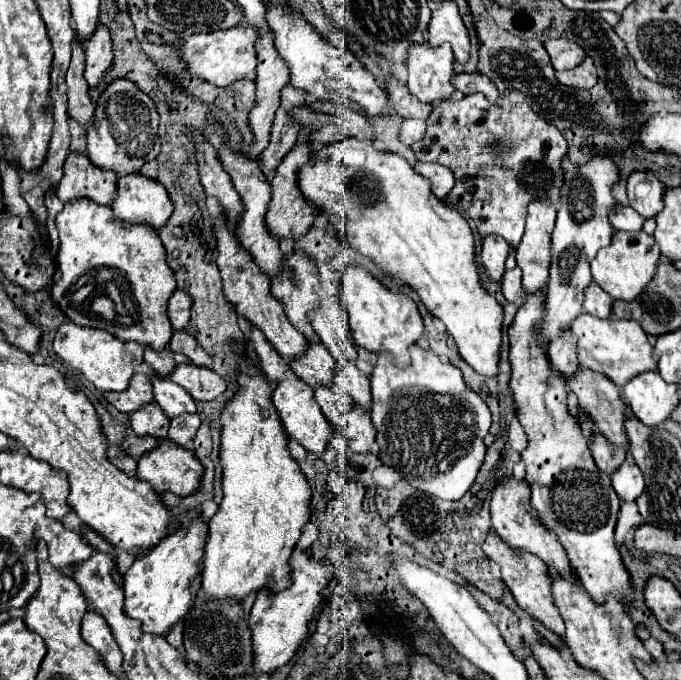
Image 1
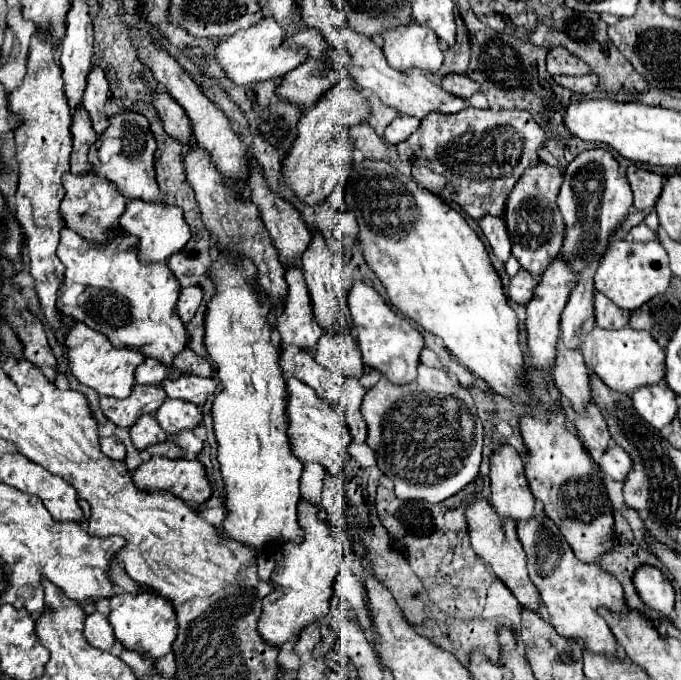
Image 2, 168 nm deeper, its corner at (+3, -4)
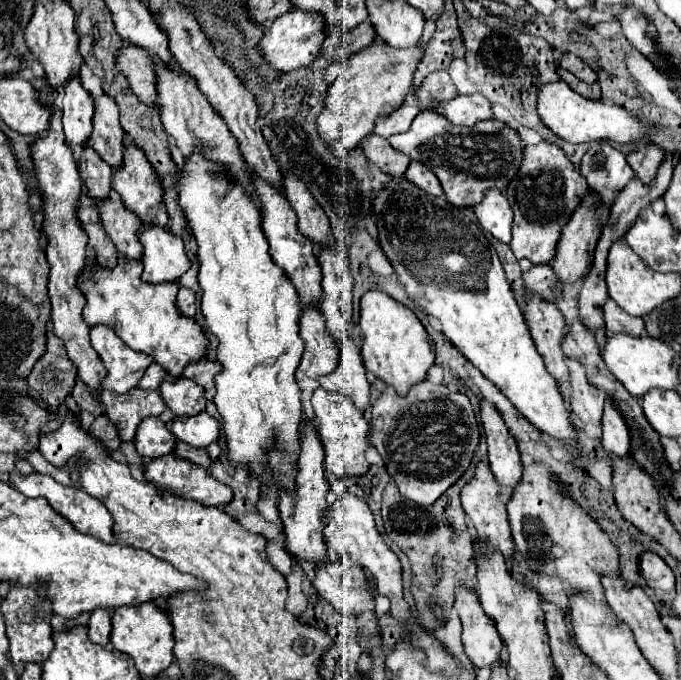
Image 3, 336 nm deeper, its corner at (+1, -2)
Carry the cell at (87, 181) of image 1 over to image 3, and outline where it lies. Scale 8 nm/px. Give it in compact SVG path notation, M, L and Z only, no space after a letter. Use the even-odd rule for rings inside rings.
M117 196L117 200L115 198L95 200L95 206L99 210L103 230L113 240L117 252L139 260L141 258L141 244L137 242L137 232L141 228L139 216L125 208L121 196Z

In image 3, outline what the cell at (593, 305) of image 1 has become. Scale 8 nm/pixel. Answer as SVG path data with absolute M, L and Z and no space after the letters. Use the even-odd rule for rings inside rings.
M611 298L603 306L603 318L607 332L629 332L629 334L643 334L643 318L641 316L631 316L625 310L621 310Z

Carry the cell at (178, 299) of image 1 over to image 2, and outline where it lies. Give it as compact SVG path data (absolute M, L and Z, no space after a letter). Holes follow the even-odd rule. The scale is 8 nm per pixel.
M189 286L189 288L181 290L179 302L177 302L177 314L185 324L189 324L193 320L197 308L201 306L201 300L203 300L203 292L199 286Z

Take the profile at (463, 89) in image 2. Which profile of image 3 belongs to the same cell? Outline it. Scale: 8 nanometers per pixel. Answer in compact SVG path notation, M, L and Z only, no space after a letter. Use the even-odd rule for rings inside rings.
M445 70L433 72L429 74L429 78L425 78L421 90L417 92L423 108L429 108L429 102L425 102L425 98L455 98L459 96L455 84L451 82L449 74Z

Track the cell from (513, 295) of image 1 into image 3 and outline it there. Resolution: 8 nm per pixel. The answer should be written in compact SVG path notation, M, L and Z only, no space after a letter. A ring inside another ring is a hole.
M549 264L533 266L529 272L523 274L523 286L527 292L533 292L545 300L553 300L553 292L549 286L553 284L553 270Z

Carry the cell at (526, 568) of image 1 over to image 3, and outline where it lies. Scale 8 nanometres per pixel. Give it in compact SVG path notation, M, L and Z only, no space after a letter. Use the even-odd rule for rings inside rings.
M485 462L477 464L477 472L475 472L473 480L461 490L461 506L463 506L465 514L469 516L469 520L473 522L479 538L487 546L491 546L493 550L499 550L505 556L509 570L511 570L511 560L515 556L515 544L511 538L509 520L507 520L507 502L511 500L511 494L513 494L513 490L509 490L507 486L495 484L495 478L489 470L489 464L485 464Z

